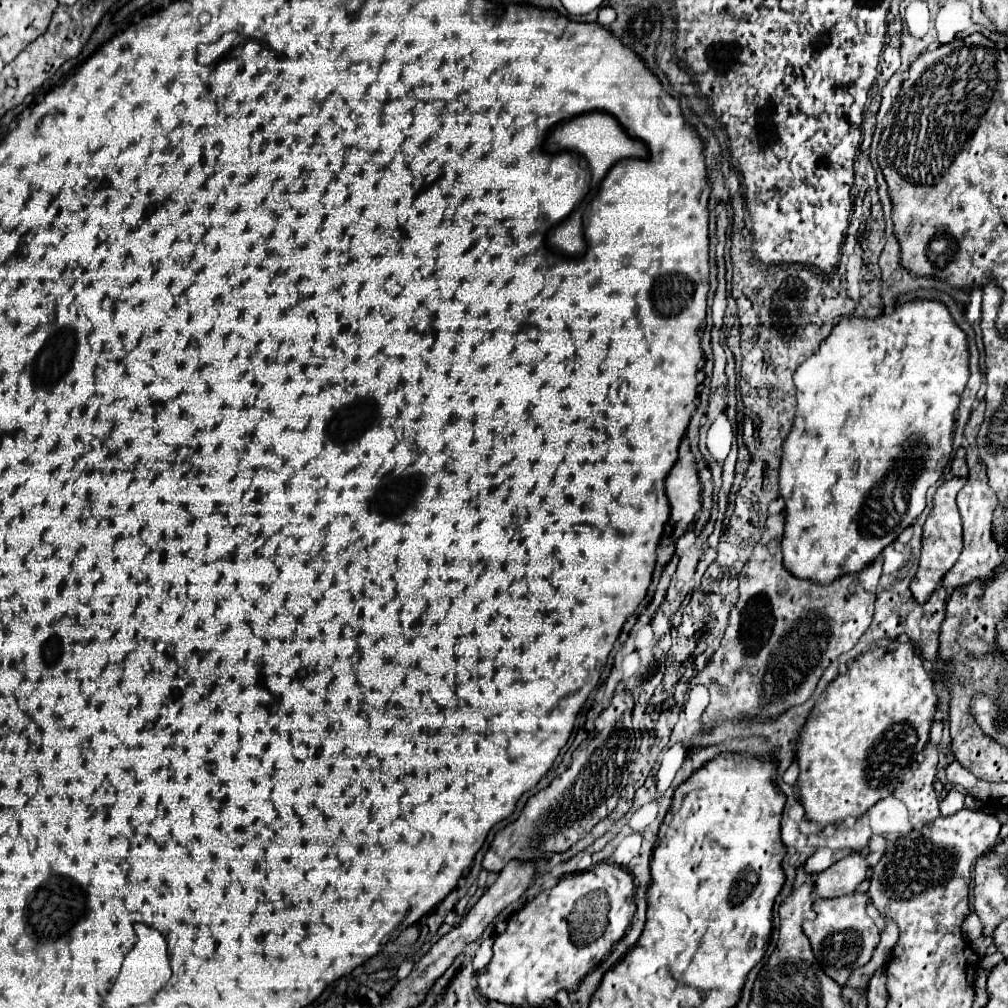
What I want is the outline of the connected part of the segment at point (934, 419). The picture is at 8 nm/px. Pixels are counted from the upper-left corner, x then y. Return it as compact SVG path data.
M909 301L899 307L895 307L889 315L879 315L875 321L865 319L841 319L831 335L819 345L819 349L805 359L795 375L795 397L797 397L797 409L795 419L789 435L783 441L783 455L781 455L781 469L779 469L779 495L785 499L785 533L781 539L781 553L783 563L789 573L793 573L797 579L817 581L821 585L829 585L829 581L835 581L837 577L843 577L845 573L859 573L865 569L865 565L873 563L879 553L891 545L897 535L913 525L913 521L923 513L925 509L925 493L927 489L941 477L945 465L951 459L951 441L953 441L953 423L955 423L955 411L959 405L959 397L967 385L969 369L967 369L967 337L965 333L955 325L951 319L947 307L939 301Z

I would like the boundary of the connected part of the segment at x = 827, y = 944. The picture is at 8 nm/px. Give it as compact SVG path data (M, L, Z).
M853 893L835 899L815 899L813 911L817 913L817 917L815 921L803 923L803 933L811 941L815 959L819 961L821 969L839 985L845 985L851 971L869 963L881 939L875 921L867 915L867 903L869 899L865 893Z

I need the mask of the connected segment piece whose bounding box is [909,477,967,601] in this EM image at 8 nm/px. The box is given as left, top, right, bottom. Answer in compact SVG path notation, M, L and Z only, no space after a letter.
M953 477L949 481L945 481L937 493L933 495L933 509L923 525L923 537L921 537L921 561L919 561L919 569L911 581L911 593L915 601L927 601L931 597L931 593L939 587L941 577L947 573L947 569L951 565L955 565L959 553L961 553L961 517L959 517L959 509L955 505L955 497L961 491L961 487L965 485L965 477Z

